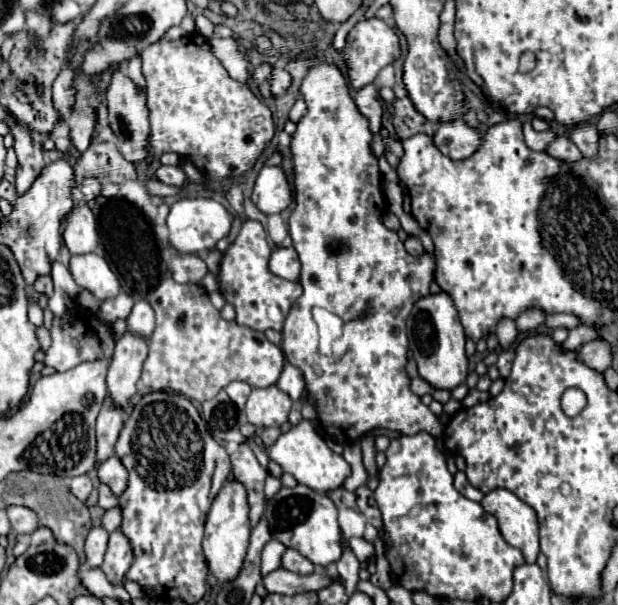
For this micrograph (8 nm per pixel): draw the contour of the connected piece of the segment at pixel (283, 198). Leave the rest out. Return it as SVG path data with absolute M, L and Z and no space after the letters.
M264 166L260 170L252 192L252 202L266 216L280 214L290 206L292 190L288 186L284 172L278 166L272 166L272 168Z

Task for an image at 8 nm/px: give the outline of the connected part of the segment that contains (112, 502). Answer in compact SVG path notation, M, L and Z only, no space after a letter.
M100 484L100 486L98 486L98 492L100 492L100 496L98 496L98 504L100 504L104 510L114 508L114 506L118 504L118 498L112 494L112 490L110 490L106 484Z

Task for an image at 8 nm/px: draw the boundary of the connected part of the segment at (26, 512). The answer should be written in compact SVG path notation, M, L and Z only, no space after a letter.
M8 506L6 512L8 512L12 528L18 534L30 534L30 532L34 532L40 526L40 520L38 520L36 512L32 512L26 506Z

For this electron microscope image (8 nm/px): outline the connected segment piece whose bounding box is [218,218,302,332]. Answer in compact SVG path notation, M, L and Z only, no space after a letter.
M246 218L242 222L240 234L226 248L220 260L220 274L218 274L220 294L228 304L234 306L236 322L240 326L248 326L258 332L264 332L268 328L274 328L280 332L288 310L292 308L296 298L302 294L300 282L290 282L270 272L268 268L270 254L272 254L272 248L266 240L266 232L262 224L258 220Z

